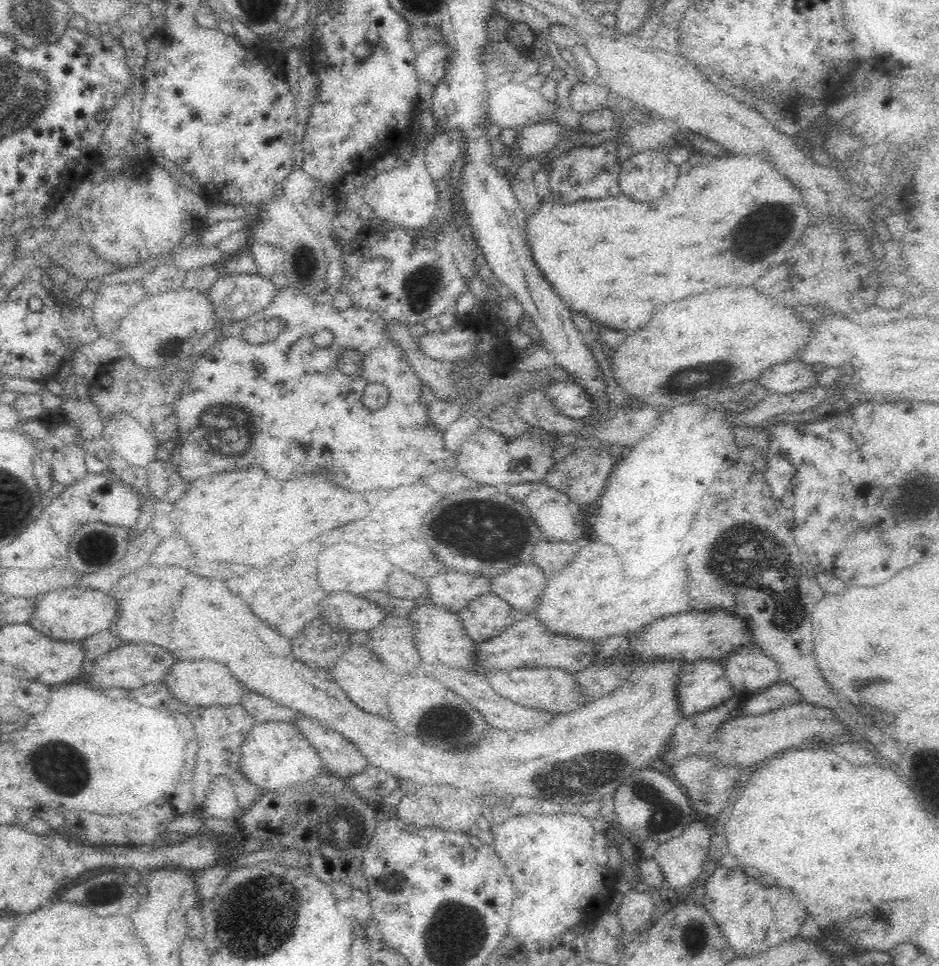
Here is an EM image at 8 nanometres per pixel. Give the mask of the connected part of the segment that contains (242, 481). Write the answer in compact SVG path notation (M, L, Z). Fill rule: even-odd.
M242 468L221 474L208 474L190 483L186 492L176 501L178 512L172 522L178 524L178 532L188 540L190 548L196 556L204 556L206 560L220 562L238 562L238 564L268 564L278 560L284 554L294 552L306 540L314 540L326 530L346 526L352 520L360 520L370 512L370 506L360 498L360 494L342 490L332 486L326 472L320 474L304 474L300 478L280 482L270 478L262 468Z

